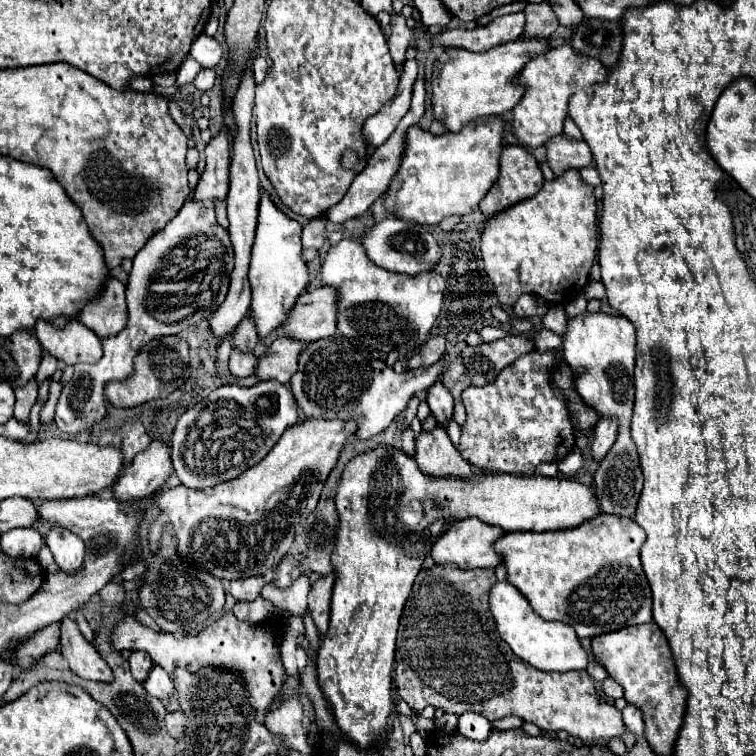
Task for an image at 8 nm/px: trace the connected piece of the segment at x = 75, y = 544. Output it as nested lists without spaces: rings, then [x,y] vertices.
[[[52,529],[48,533],[48,547],[62,573],[82,573],[86,547],[80,537],[66,529]]]

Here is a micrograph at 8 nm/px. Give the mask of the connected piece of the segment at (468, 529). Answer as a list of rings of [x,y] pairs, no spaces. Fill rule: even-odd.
[[[476,517],[456,521],[432,547],[432,559],[436,565],[456,565],[460,569],[486,569],[486,567],[496,567],[500,563],[500,557],[492,549],[492,541],[496,541],[504,531],[492,525],[486,525],[478,521]]]

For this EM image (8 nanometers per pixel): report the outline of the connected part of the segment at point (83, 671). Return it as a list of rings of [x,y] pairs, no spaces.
[[[66,615],[60,621],[60,653],[68,661],[70,671],[82,679],[112,681],[112,671],[98,655],[94,645],[84,639],[76,621]]]

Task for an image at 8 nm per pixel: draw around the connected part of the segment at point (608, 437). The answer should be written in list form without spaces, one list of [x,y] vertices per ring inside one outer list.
[[[602,417],[598,421],[594,437],[592,437],[594,443],[590,441],[590,449],[592,449],[594,459],[602,459],[616,443],[616,437],[618,437],[618,421],[612,417]]]

